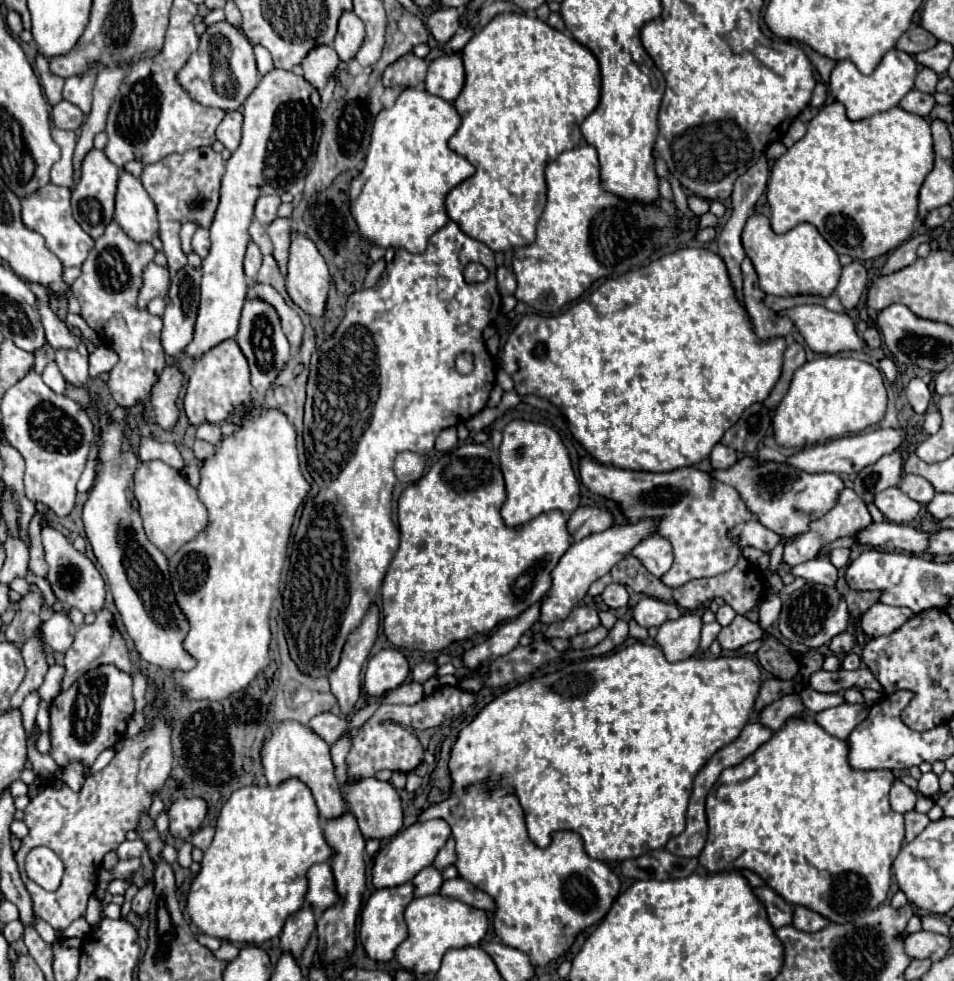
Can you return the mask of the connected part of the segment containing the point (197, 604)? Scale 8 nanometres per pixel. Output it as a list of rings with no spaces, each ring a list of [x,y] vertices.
[[[249,410],[249,412],[245,412],[241,430],[231,434],[231,436],[225,436],[221,440],[215,456],[207,458],[201,466],[201,484],[199,484],[197,492],[199,492],[199,500],[205,504],[205,508],[209,512],[209,524],[195,540],[191,540],[183,548],[179,548],[179,552],[169,560],[169,576],[171,576],[175,600],[177,600],[181,612],[187,616],[187,622],[189,622],[189,632],[183,640],[183,648],[185,648],[185,652],[189,652],[197,660],[197,666],[193,670],[187,670],[187,672],[173,670],[171,672],[175,686],[181,690],[181,694],[187,700],[223,700],[223,698],[247,688],[253,682],[253,678],[269,666],[269,642],[271,642],[269,612],[271,612],[271,604],[273,604],[275,596],[279,594],[279,580],[281,580],[281,570],[283,570],[283,564],[287,558],[287,544],[289,544],[289,534],[291,534],[291,524],[295,518],[295,512],[311,488],[309,482],[303,478],[301,468],[299,468],[297,442],[295,440],[297,440],[295,428],[289,424],[289,420],[283,412],[279,412],[279,410],[267,410],[267,412]]]

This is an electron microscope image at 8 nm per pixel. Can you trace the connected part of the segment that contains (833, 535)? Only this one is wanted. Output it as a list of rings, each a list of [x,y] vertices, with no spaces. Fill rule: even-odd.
[[[845,488],[841,492],[841,498],[837,502],[837,506],[833,510],[829,510],[825,516],[821,516],[819,520],[813,520],[809,524],[809,530],[803,532],[803,534],[797,534],[793,538],[793,542],[787,542],[785,544],[785,552],[783,552],[783,560],[791,566],[797,566],[801,562],[807,562],[807,560],[813,560],[815,556],[819,556],[821,548],[825,548],[827,544],[835,542],[837,538],[845,538],[845,536],[853,536],[861,530],[865,530],[867,526],[873,524],[873,518],[867,510],[867,506],[863,504],[863,500],[859,500],[859,496],[855,496],[855,492],[851,488]]]

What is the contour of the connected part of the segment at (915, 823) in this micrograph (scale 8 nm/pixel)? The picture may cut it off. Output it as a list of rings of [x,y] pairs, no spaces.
[[[915,810],[907,812],[907,814],[905,814],[905,840],[911,842],[917,834],[921,834],[921,832],[927,828],[929,822],[931,822],[931,820],[927,818],[927,814],[919,814],[919,812],[915,812]]]

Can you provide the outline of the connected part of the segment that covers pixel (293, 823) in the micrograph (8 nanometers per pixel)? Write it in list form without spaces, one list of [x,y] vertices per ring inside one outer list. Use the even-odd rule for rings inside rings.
[[[289,778],[277,786],[245,786],[231,794],[225,802],[215,838],[207,848],[201,870],[191,884],[187,896],[187,912],[199,932],[229,940],[233,944],[261,944],[279,936],[287,916],[305,904],[307,870],[313,864],[327,862],[333,856],[331,846],[323,838],[321,816],[311,790],[297,778]]]

